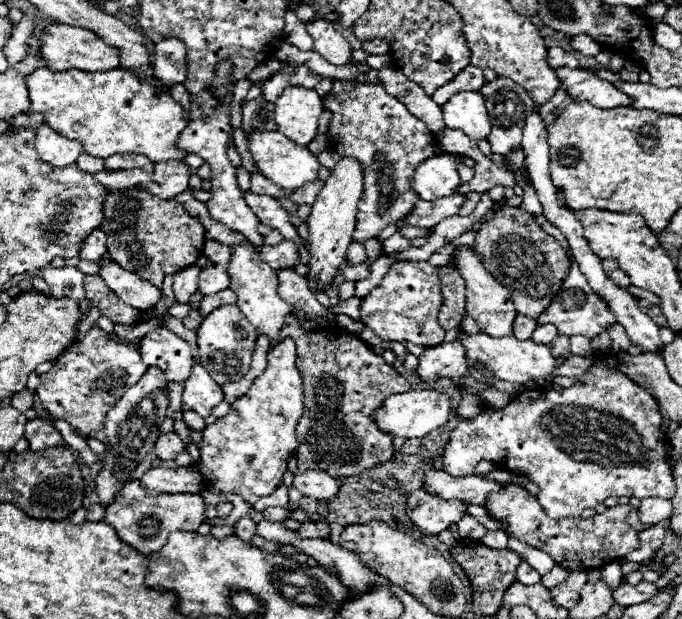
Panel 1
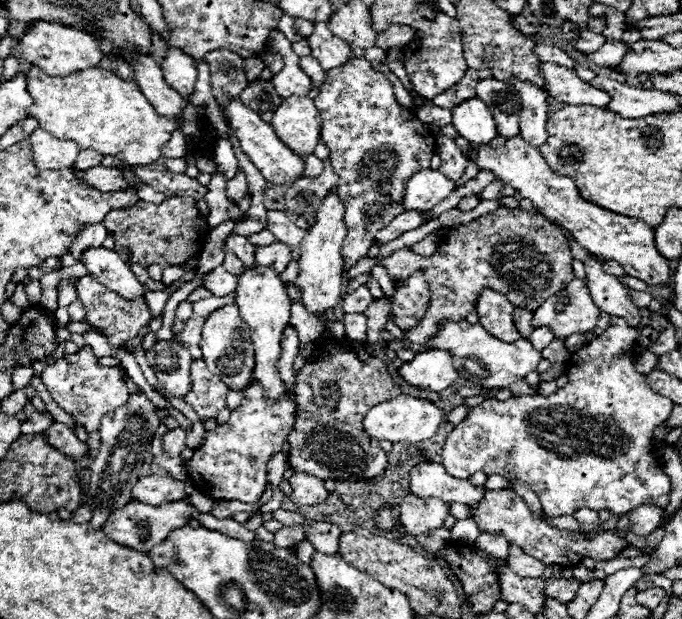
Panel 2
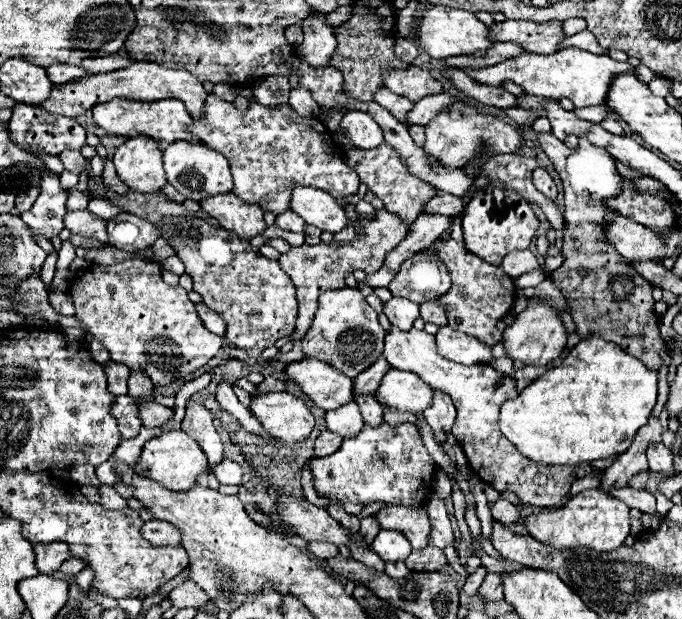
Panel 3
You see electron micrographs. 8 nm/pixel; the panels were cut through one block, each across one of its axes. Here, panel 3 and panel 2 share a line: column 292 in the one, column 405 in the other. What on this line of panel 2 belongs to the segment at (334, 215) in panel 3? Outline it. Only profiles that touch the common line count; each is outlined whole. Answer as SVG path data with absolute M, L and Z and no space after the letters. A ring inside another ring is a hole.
M422 170L416 172L408 184L406 192L402 198L404 210L418 210L418 212L428 212L432 210L440 200L450 196L454 190L454 182L448 180L440 170Z

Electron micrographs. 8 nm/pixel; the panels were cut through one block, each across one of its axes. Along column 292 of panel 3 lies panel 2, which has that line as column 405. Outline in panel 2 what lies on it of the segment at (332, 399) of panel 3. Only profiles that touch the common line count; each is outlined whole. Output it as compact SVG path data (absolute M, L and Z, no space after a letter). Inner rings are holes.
M444 350L416 354L410 362L404 362L398 368L398 374L406 380L406 384L430 392L450 388L458 380L458 372L454 372L452 366L452 356Z

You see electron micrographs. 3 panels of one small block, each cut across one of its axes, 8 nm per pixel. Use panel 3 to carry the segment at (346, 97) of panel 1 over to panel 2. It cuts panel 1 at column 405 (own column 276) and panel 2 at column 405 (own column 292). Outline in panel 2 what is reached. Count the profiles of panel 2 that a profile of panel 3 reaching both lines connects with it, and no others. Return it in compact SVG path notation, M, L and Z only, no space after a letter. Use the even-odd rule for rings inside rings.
M354 58L350 64L346 64L346 68L334 68L326 72L326 80L320 86L320 94L314 98L314 104L322 116L322 142L330 150L330 164L338 176L338 196L344 204L344 224L348 230L342 244L344 268L352 268L368 254L376 232L404 212L402 194L406 182L412 174L430 168L430 160L436 150L436 138L416 118L416 114L398 106L390 82L364 58Z

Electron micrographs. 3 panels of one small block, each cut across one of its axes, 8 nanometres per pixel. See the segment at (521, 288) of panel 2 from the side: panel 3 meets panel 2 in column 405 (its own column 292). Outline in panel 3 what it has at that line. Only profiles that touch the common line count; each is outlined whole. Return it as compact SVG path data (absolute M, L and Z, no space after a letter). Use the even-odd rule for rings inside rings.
M378 210L376 218L372 222L358 218L358 222L364 226L366 234L362 238L354 238L350 242L336 242L332 240L330 244L316 244L316 246L308 246L302 244L298 248L290 248L286 254L282 254L278 258L280 266L288 272L288 276L292 278L296 290L298 290L298 322L296 322L296 330L292 332L292 340L300 340L304 336L304 332L308 332L310 324L312 324L312 316L316 314L318 308L318 298L320 294L332 290L332 288L344 288L344 278L348 272L354 270L364 270L366 274L376 272L376 268L380 268L380 264L384 262L384 256L388 252L392 252L392 248L396 248L404 238L406 232L410 232L410 226L396 214L386 212L386 210Z

